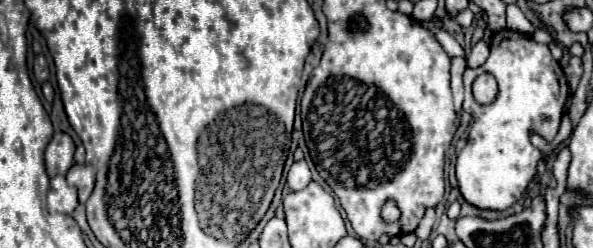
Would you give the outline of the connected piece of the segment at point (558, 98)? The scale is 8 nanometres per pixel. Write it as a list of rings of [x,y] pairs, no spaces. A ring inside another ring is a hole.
[[[508,28],[492,34],[488,60],[478,68],[464,70],[462,108],[470,112],[472,124],[468,142],[458,154],[456,178],[462,196],[470,204],[490,210],[506,210],[514,206],[542,160],[540,150],[530,142],[530,134],[544,134],[544,140],[556,136],[568,94],[564,72],[546,44],[538,44],[530,34],[520,34]],[[482,72],[492,72],[498,82],[498,96],[486,106],[478,104],[472,96],[472,82]]]

